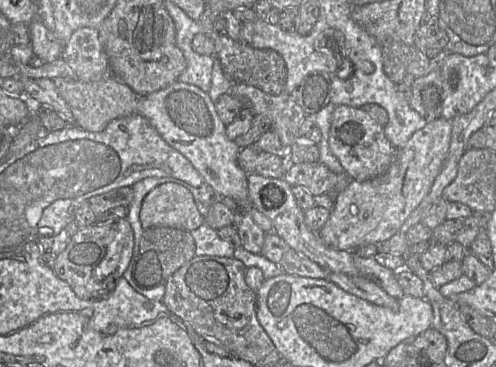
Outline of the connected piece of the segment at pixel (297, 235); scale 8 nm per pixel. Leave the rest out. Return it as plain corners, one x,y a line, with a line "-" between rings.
248,174
249,200
254,208
264,214
273,225
273,232
282,238
292,249
328,272
360,276
354,261
353,251
337,250
326,246
317,233
312,232
304,220
304,211
298,206
291,186
283,178
268,178
257,174

